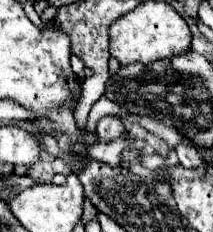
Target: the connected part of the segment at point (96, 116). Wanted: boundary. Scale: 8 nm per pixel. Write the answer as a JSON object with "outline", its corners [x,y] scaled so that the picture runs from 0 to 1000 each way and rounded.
{"outline":[[[460,440],[432,457],[423,474],[423,500],[413,500],[413,569],[441,569],[451,578],[451,534],[479,500],[498,491],[545,491],[545,483],[592,483],[573,474],[554,448],[488,448],[488,440]]]}

